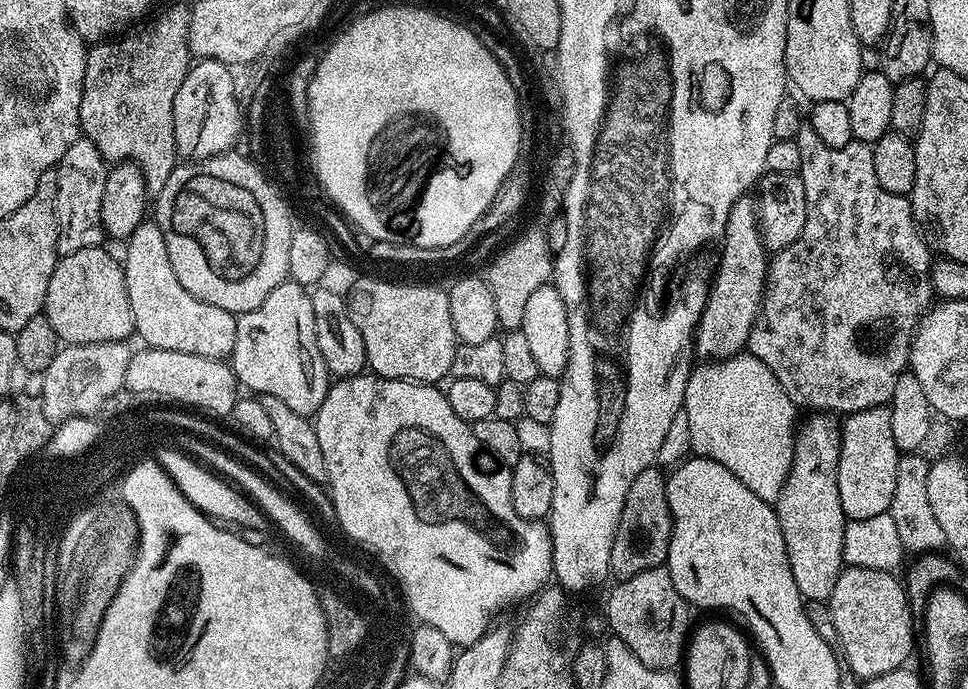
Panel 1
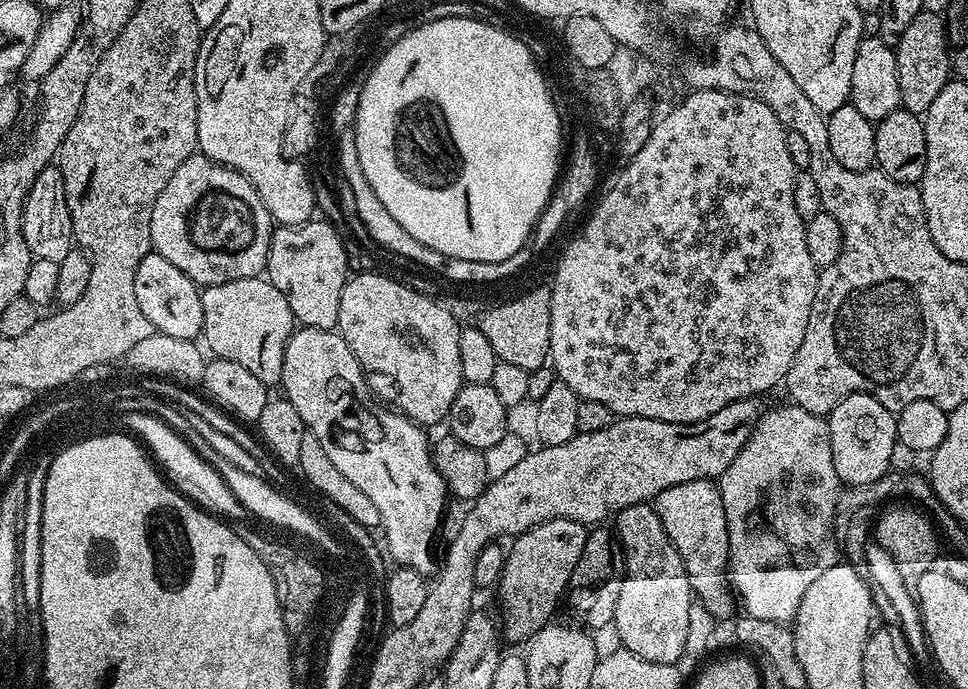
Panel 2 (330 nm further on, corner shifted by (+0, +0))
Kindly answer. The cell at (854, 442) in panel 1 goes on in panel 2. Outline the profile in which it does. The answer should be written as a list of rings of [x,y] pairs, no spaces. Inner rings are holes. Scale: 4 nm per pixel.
[[[865,392],[850,394],[834,406],[826,419],[830,430],[830,450],[834,454],[834,470],[841,485],[872,486],[889,474],[891,454],[897,442],[896,416],[886,410],[878,398]]]

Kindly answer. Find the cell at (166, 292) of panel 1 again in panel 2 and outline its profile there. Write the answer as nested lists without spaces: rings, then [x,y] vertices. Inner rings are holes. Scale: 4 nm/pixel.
[[[155,250],[148,252],[142,262],[138,262],[138,274],[134,274],[134,295],[138,298],[138,306],[142,309],[142,314],[146,314],[146,319],[150,321],[150,326],[157,333],[170,335],[171,338],[182,338],[195,341],[204,331],[204,311],[202,310],[201,289],[188,277],[178,270],[178,266],[166,262]]]

